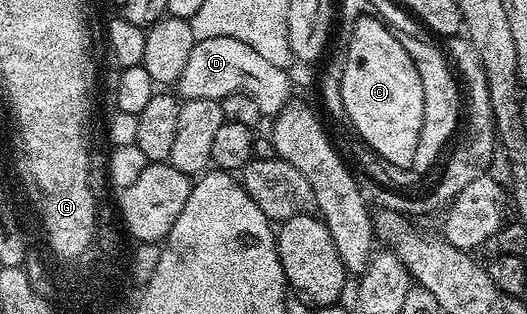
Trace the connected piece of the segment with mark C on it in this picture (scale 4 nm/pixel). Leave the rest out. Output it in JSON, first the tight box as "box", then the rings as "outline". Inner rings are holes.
{"box":[341,22,422,167],"outline":[[[360,22],[360,26],[356,26],[352,54],[348,54],[348,66],[342,75],[341,94],[351,129],[361,143],[382,160],[390,160],[390,164],[411,167],[414,151],[418,149],[418,132],[422,132],[420,78],[416,78],[416,69],[412,62],[408,62],[408,52],[400,50],[400,44],[392,42],[389,34],[384,34],[384,26],[376,26],[376,22]]]}

